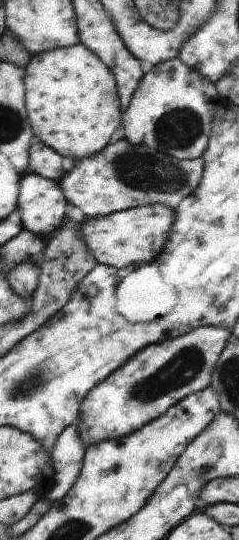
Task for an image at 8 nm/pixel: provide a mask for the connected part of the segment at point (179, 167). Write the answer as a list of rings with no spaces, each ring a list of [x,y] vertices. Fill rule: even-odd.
[[[120,139],[108,144],[92,157],[74,159],[74,168],[59,180],[67,202],[80,208],[89,218],[104,217],[119,211],[162,204],[173,210],[202,182],[204,160],[178,159],[145,145],[132,145]]]

